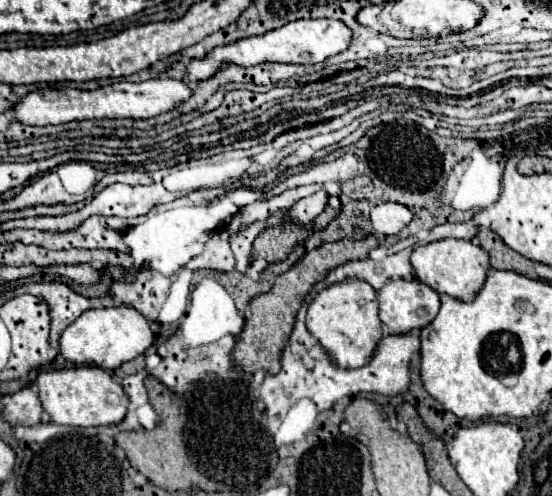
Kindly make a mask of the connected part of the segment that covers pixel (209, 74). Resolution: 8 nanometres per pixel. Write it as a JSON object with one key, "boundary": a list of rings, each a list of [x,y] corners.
{"boundary":[[[295,20],[287,22],[287,26],[269,30],[261,36],[247,36],[239,38],[231,44],[215,46],[203,58],[191,58],[187,66],[187,80],[199,82],[213,78],[223,66],[237,64],[237,66],[257,66],[261,62],[281,62],[281,64],[315,64],[323,62],[329,56],[343,52],[351,42],[349,28],[339,20]]]}

